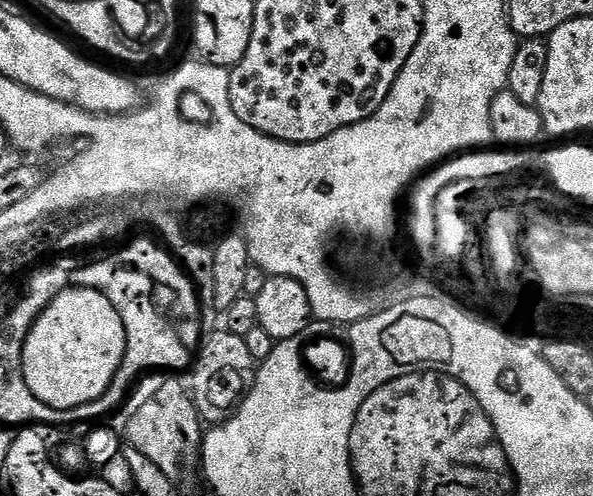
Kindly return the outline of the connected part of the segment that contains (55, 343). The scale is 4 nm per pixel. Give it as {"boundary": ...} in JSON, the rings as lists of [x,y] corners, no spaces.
{"boundary":[[[67,286],[53,298],[51,305],[35,320],[27,341],[23,344],[23,373],[29,390],[45,406],[69,410],[99,400],[113,382],[127,349],[125,326],[121,314],[113,310],[113,302],[103,292],[92,288]]]}

